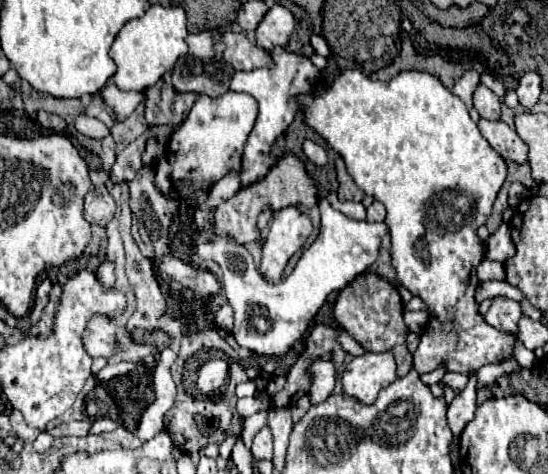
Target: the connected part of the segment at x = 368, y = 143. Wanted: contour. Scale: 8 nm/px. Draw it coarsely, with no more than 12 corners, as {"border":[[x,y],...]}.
{"border":[[344,71],[306,123],[386,207],[418,375],[514,355],[474,299],[508,167],[436,75]]}

